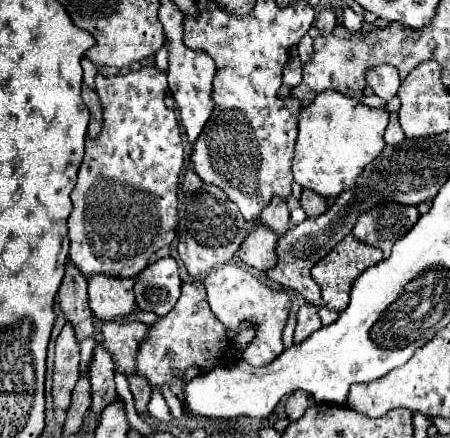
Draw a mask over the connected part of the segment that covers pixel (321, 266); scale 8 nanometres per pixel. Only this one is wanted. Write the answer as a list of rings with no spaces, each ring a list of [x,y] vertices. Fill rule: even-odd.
[[[347,235],[343,241],[339,241],[323,259],[319,259],[313,269],[311,275],[315,279],[315,283],[321,287],[321,297],[325,301],[325,305],[333,311],[343,311],[349,303],[349,289],[353,285],[353,281],[363,273],[365,267],[371,267],[375,263],[379,263],[383,259],[383,251],[379,247],[367,245],[363,241],[357,241],[353,235]]]

